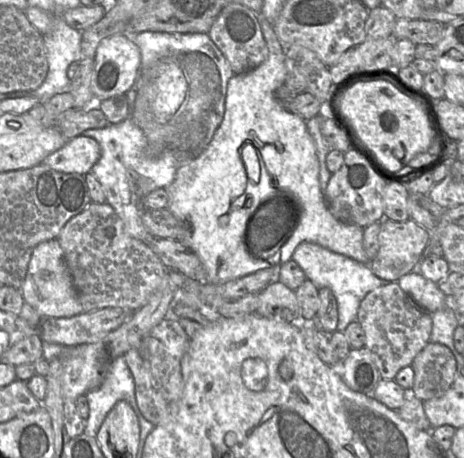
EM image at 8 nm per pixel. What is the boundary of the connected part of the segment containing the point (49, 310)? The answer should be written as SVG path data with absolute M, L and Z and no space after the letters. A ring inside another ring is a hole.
M57 238L41 242L34 248L20 291L24 301L41 317L72 317L83 313L79 294L73 285Z

